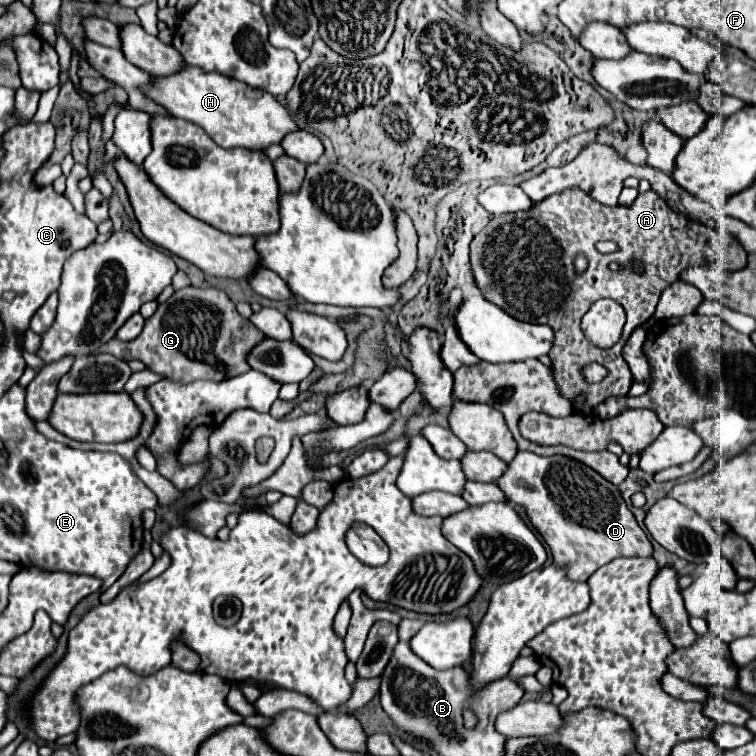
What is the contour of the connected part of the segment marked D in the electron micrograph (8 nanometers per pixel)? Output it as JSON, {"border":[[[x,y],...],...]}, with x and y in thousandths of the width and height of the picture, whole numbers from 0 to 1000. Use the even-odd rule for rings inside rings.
{"border":[[[687,597],[673,612],[671,626],[657,636],[657,642],[671,652],[673,663],[694,671],[702,692],[718,708],[718,716],[726,721],[731,742],[747,745],[753,750],[755,766],[761,769],[776,769],[792,750],[798,750],[813,737],[858,737],[864,731],[861,716],[843,694],[837,679],[829,673],[821,649],[769,610],[761,610],[747,602],[716,604],[702,597]]]}

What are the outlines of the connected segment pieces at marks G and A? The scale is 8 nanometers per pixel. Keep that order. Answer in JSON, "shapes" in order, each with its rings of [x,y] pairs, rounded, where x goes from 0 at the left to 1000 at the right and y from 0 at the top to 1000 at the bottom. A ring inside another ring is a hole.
{"shapes":[[[[242,380],[231,385],[218,401],[208,406],[208,411],[192,425],[192,433],[184,446],[176,451],[157,451],[149,446],[136,454],[126,467],[144,467],[157,472],[160,478],[184,475],[202,488],[205,493],[234,504],[234,507],[255,507],[255,504],[298,504],[327,493],[332,485],[327,483],[327,472],[337,456],[343,456],[351,446],[329,422],[321,422],[313,414],[311,401],[300,393],[298,385],[284,380]]],[[[861,250],[856,255],[848,255],[835,271],[795,271],[787,263],[779,263],[771,253],[750,253],[739,258],[729,258],[708,271],[708,276],[687,279],[687,282],[671,282],[671,284],[655,284],[626,316],[623,321],[623,351],[626,364],[631,372],[631,380],[639,385],[639,393],[644,398],[660,403],[668,409],[676,419],[692,422],[692,425],[708,425],[718,430],[729,430],[734,435],[734,462],[729,462],[726,472],[731,475],[734,501],[739,504],[742,520],[755,528],[763,520],[776,520],[776,533],[782,541],[771,546],[782,546],[784,538],[798,533],[806,525],[827,525],[837,509],[837,496],[829,485],[829,478],[824,475],[821,464],[827,451],[832,448],[835,438],[851,427],[866,414],[866,403],[885,377],[890,377],[901,361],[909,353],[933,351],[933,332],[938,321],[938,311],[943,308],[943,300],[930,298],[925,292],[917,292],[896,279],[890,279],[882,266],[877,266],[869,255]],[[790,319],[811,319],[816,321],[819,332],[813,335],[792,335],[787,329]],[[774,337],[776,340],[776,356],[771,361],[761,358],[761,340]],[[816,345],[824,351],[824,358],[813,361],[806,356],[806,348]],[[840,351],[851,351],[851,358],[843,361]],[[790,396],[813,396],[829,414],[829,427],[824,435],[821,448],[808,462],[792,462],[784,456],[771,435],[769,435],[769,419]],[[779,480],[792,480],[806,488],[806,496],[792,507],[776,507],[771,499],[771,485]]]]}

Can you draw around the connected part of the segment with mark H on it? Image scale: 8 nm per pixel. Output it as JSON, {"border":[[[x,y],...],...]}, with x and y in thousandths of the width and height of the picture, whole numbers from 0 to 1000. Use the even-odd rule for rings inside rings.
{"border":[[[245,86],[237,97],[224,102],[208,102],[205,112],[194,118],[205,134],[226,144],[229,155],[239,155],[271,171],[271,176],[292,194],[324,194],[324,197],[353,197],[356,192],[372,189],[380,176],[393,173],[393,163],[382,147],[356,123],[329,115],[308,102],[292,97],[271,97],[263,89]]]}

